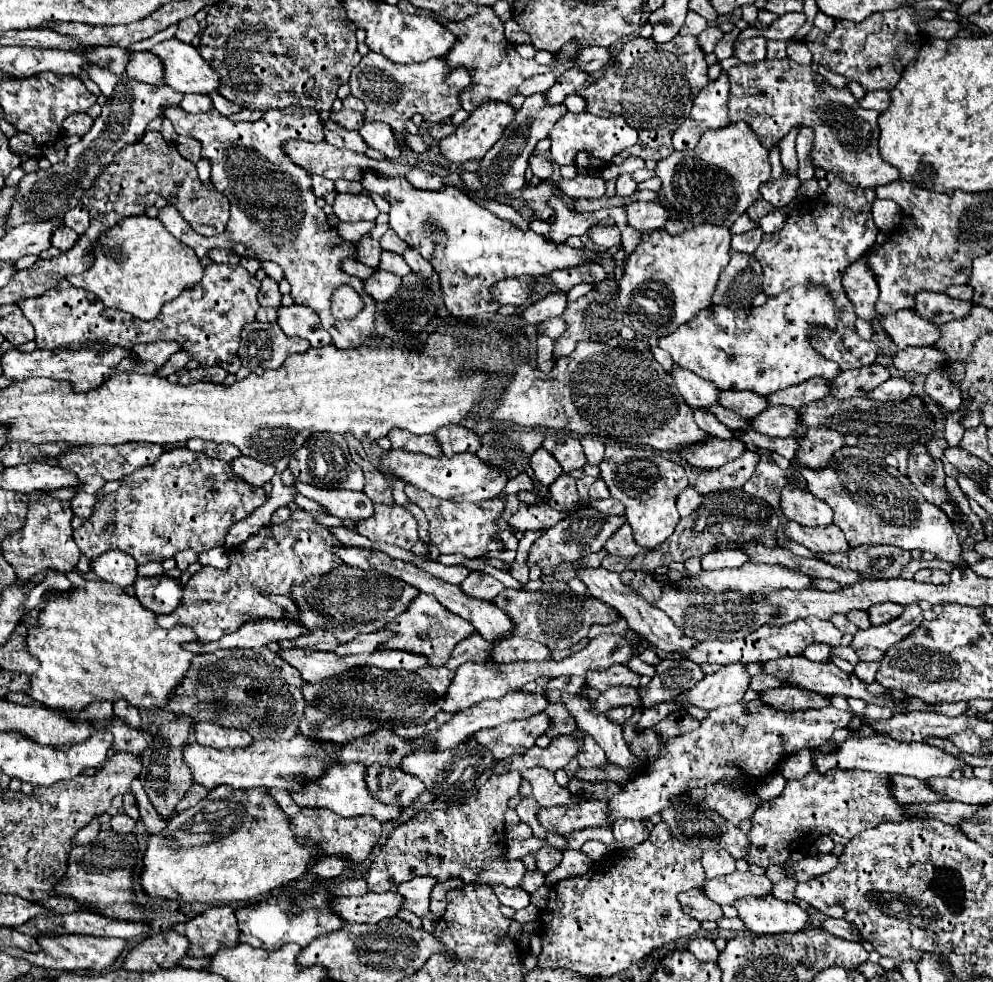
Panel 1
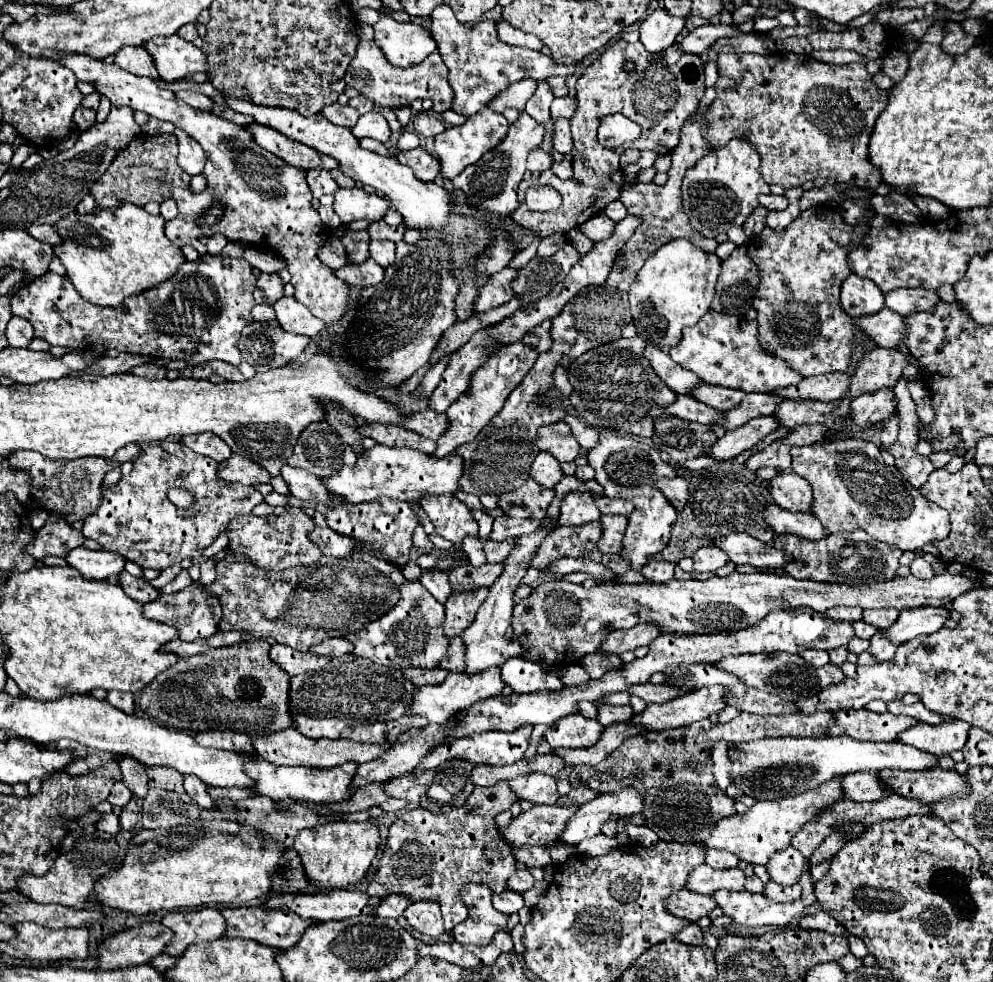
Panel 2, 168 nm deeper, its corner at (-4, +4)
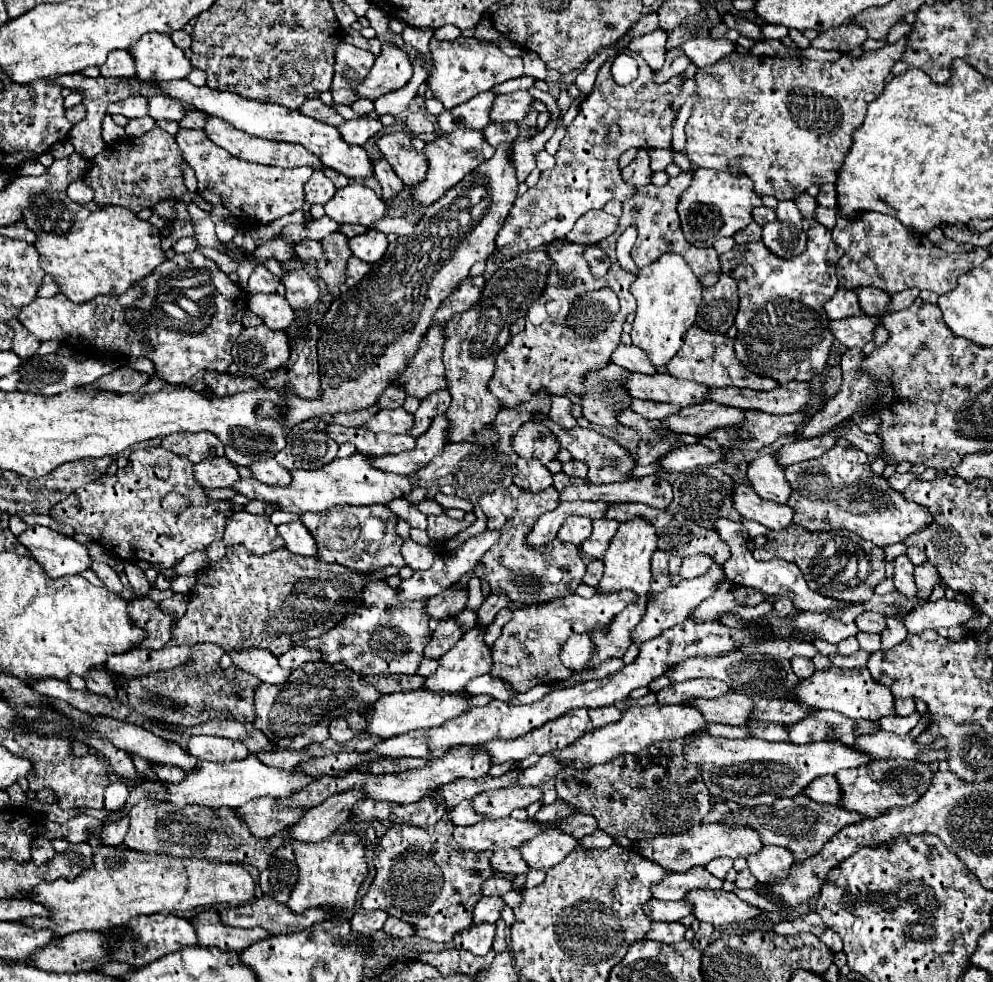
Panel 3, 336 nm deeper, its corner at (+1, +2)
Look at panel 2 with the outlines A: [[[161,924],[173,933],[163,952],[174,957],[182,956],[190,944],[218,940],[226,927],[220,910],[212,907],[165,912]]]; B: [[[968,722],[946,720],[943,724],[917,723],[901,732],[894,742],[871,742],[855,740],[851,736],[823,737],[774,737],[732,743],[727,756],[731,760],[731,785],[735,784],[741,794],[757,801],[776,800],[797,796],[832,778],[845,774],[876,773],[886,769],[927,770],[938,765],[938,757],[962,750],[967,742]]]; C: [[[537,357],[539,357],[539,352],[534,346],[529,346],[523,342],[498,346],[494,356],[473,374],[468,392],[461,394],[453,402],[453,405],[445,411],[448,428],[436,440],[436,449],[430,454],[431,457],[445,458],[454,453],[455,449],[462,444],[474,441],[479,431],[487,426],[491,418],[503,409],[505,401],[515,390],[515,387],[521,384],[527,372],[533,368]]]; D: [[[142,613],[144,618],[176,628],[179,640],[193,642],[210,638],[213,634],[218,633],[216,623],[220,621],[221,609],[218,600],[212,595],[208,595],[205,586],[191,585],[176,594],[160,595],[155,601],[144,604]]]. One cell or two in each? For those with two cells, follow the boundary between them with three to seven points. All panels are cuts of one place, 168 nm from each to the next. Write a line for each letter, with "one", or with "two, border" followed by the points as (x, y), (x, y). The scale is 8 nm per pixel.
A: one
B: two, border (896, 741), (907, 743), (937, 757)
C: one
D: one

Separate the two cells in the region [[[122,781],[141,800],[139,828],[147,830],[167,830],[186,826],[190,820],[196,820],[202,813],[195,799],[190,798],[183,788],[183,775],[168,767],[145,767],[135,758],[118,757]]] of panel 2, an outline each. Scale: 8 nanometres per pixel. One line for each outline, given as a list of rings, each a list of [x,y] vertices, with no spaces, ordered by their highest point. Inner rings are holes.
[[[118,757],[120,776],[122,781],[135,794],[138,799],[143,799],[148,792],[148,777],[146,767],[135,758]]]
[[[146,767],[148,792],[141,799],[139,828],[147,830],[167,830],[186,826],[190,820],[196,820],[202,813],[195,799],[190,798],[183,788],[183,775],[168,767]]]

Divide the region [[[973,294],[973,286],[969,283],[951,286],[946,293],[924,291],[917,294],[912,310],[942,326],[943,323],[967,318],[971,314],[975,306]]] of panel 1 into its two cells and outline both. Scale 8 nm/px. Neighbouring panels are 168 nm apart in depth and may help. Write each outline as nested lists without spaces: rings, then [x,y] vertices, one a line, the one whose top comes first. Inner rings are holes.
[[[969,283],[963,285],[955,285],[948,288],[946,294],[951,296],[951,298],[956,298],[956,300],[972,301],[974,289],[973,286],[969,285]]]
[[[924,291],[917,294],[916,304],[912,310],[942,326],[943,323],[952,320],[967,318],[974,306],[975,302],[971,300],[956,300],[946,293]]]

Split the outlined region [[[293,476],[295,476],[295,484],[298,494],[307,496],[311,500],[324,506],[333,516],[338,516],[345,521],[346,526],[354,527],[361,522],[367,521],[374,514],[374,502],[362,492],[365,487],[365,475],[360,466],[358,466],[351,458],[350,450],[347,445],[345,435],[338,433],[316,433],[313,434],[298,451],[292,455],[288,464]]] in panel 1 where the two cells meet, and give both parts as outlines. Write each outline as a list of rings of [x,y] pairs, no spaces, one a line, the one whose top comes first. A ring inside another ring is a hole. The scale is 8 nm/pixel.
[[[338,433],[313,434],[298,451],[295,451],[288,467],[297,482],[311,486],[351,491],[362,491],[365,487],[364,472],[353,462],[345,435]]]
[[[295,481],[298,494],[324,506],[333,516],[345,521],[346,526],[354,527],[367,521],[374,514],[374,502],[362,491],[346,489],[326,489]]]

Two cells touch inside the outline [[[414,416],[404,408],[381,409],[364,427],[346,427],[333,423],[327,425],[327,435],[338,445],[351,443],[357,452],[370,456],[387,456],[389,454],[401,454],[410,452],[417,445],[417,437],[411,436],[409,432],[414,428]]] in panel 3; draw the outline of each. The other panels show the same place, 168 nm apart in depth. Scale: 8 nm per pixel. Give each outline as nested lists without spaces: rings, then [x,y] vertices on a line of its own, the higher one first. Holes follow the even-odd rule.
[[[404,408],[381,409],[364,428],[374,433],[408,434],[414,428],[414,416]]]
[[[337,423],[327,425],[326,430],[327,435],[338,445],[351,443],[357,452],[375,457],[410,452],[417,445],[417,437],[410,433],[374,433],[364,427],[346,427]]]

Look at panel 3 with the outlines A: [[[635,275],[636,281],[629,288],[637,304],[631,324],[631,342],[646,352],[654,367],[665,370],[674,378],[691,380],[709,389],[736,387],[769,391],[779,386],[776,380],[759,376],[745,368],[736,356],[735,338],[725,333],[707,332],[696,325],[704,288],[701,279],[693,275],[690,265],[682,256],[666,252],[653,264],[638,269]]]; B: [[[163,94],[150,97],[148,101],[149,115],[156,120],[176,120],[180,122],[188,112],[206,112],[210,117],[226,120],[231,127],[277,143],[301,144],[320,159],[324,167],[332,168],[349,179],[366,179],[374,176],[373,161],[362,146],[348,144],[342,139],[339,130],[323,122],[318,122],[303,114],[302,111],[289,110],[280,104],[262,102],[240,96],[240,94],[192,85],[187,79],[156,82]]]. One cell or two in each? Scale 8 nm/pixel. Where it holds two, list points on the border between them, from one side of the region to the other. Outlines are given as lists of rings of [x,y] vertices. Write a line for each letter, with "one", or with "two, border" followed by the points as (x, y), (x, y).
A: two, border (694, 322), (686, 330), (681, 345), (664, 369)
B: two, border (162, 94), (180, 99), (194, 109)

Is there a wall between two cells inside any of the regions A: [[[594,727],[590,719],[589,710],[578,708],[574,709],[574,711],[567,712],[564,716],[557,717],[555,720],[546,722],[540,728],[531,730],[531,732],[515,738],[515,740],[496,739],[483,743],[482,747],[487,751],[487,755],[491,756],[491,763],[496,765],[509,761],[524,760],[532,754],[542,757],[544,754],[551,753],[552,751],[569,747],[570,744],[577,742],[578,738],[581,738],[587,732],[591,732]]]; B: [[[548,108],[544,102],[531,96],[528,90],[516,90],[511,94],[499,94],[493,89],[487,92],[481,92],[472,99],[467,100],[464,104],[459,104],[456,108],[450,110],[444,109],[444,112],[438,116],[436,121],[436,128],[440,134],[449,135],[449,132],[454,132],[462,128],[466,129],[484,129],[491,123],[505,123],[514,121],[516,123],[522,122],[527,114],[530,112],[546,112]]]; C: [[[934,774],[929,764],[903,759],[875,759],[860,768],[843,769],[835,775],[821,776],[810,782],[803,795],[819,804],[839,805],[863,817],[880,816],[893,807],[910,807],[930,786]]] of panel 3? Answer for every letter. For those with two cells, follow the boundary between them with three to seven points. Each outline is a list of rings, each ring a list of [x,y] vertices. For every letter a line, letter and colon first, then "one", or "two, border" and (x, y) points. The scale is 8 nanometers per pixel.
A: one
B: two, border (500, 94), (490, 106), (489, 117), (491, 122)
C: two, border (835, 775), (840, 788), (839, 804)

